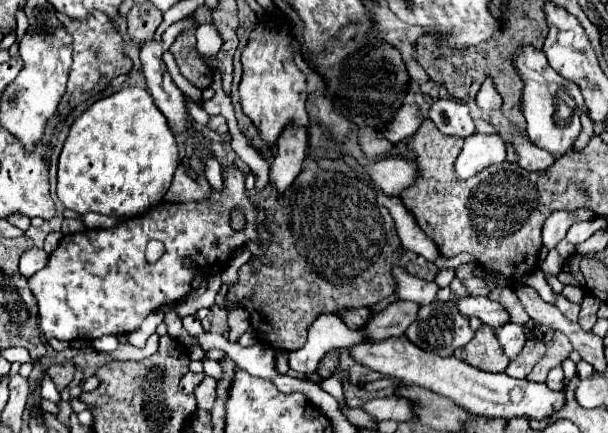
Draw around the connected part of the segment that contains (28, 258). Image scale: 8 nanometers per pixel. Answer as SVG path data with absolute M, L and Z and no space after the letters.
M30 247L28 251L24 251L22 259L20 259L20 273L24 277L32 277L36 271L40 271L48 261L48 253L44 249L38 247Z

